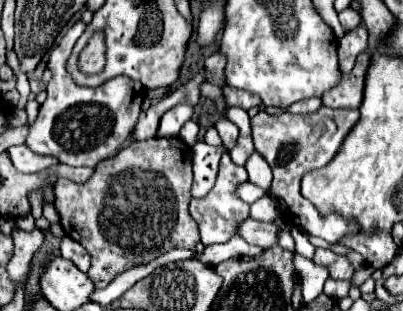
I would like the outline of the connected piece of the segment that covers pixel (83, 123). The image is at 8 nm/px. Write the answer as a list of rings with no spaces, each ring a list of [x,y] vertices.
[[[75,22],[49,54],[47,68],[53,72],[53,78],[47,86],[47,100],[41,104],[37,120],[29,126],[27,146],[37,154],[55,156],[59,162],[69,166],[97,168],[99,162],[117,154],[117,150],[129,140],[141,114],[141,102],[147,92],[143,84],[133,82],[127,76],[117,76],[97,88],[77,86],[67,74],[65,62],[83,30],[85,22]]]

